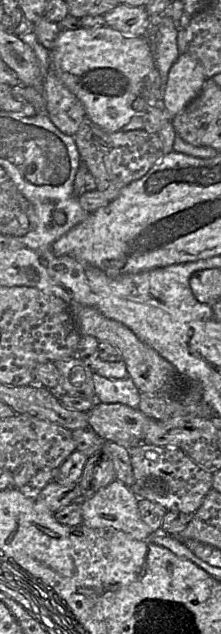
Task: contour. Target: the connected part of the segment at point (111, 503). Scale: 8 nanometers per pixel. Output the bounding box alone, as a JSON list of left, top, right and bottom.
[82,479,153,540]

